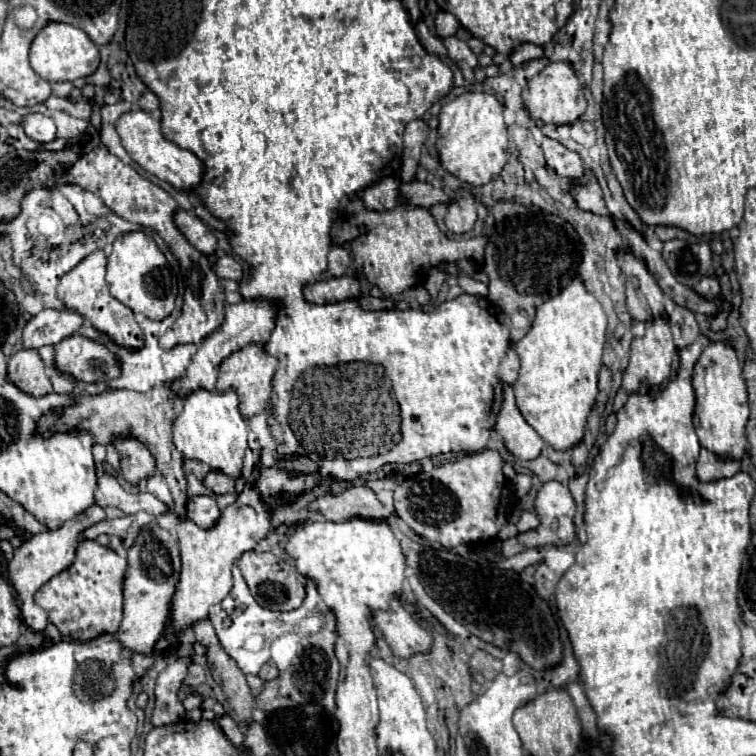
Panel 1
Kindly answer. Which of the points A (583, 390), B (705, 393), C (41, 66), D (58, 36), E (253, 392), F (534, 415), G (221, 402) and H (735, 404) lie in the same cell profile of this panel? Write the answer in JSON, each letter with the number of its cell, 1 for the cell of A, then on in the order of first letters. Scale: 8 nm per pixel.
{"A":1,"B":2,"C":3,"D":3,"E":4,"F":1,"G":5,"H":2}

